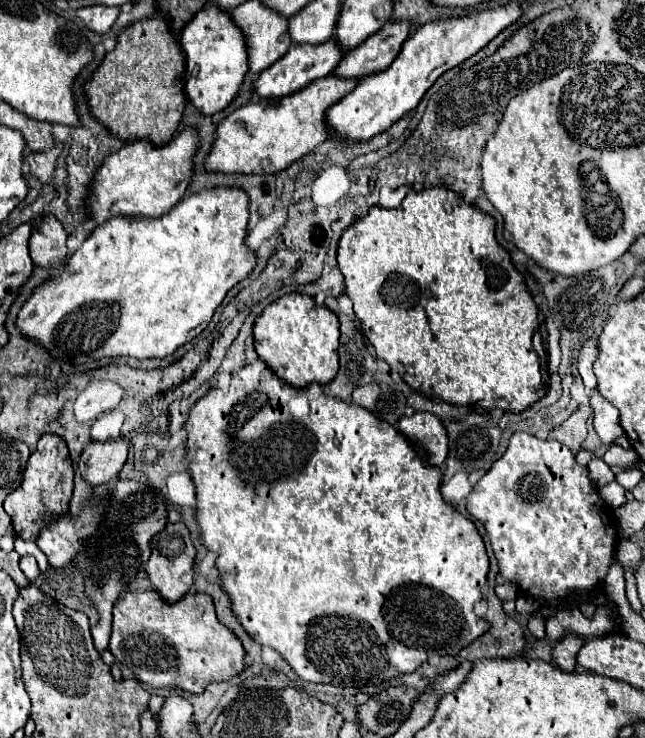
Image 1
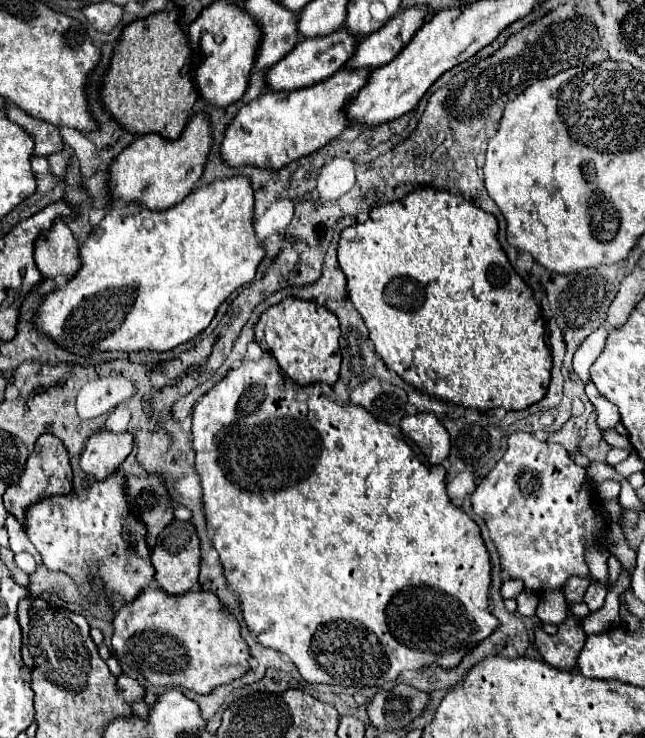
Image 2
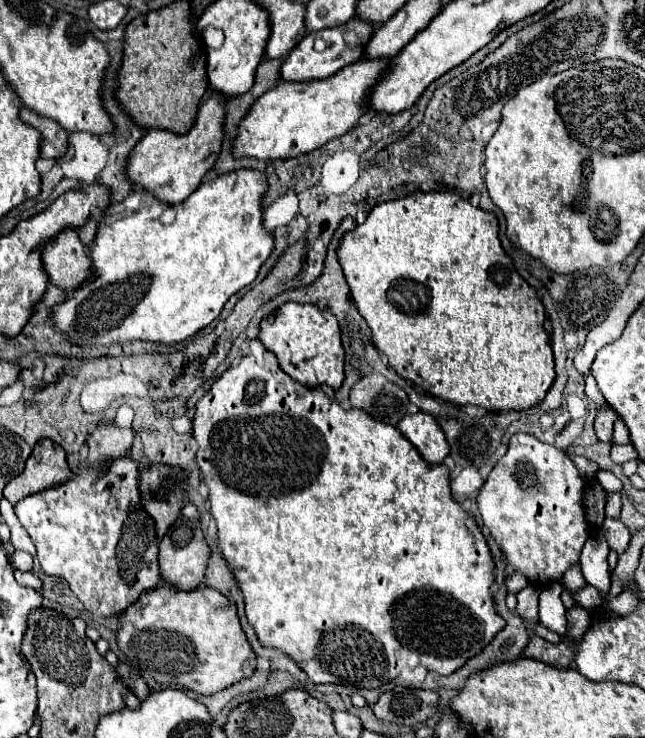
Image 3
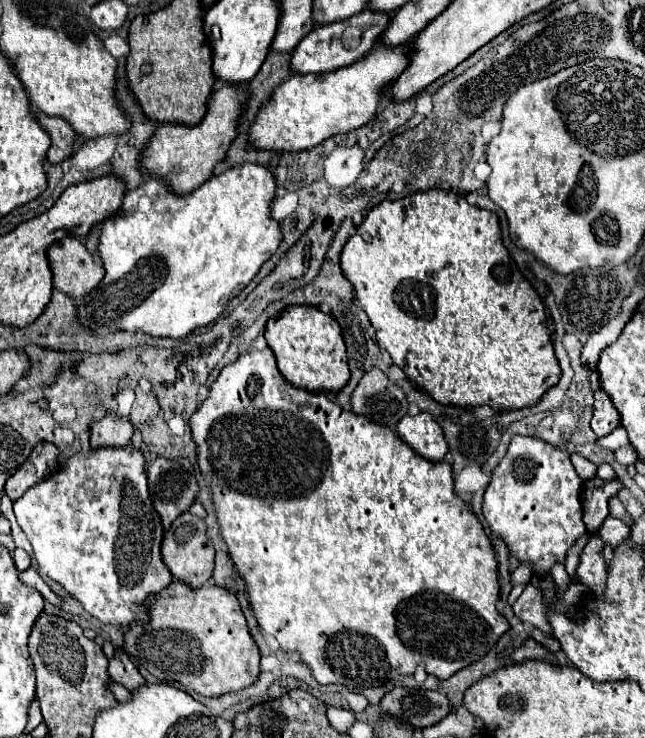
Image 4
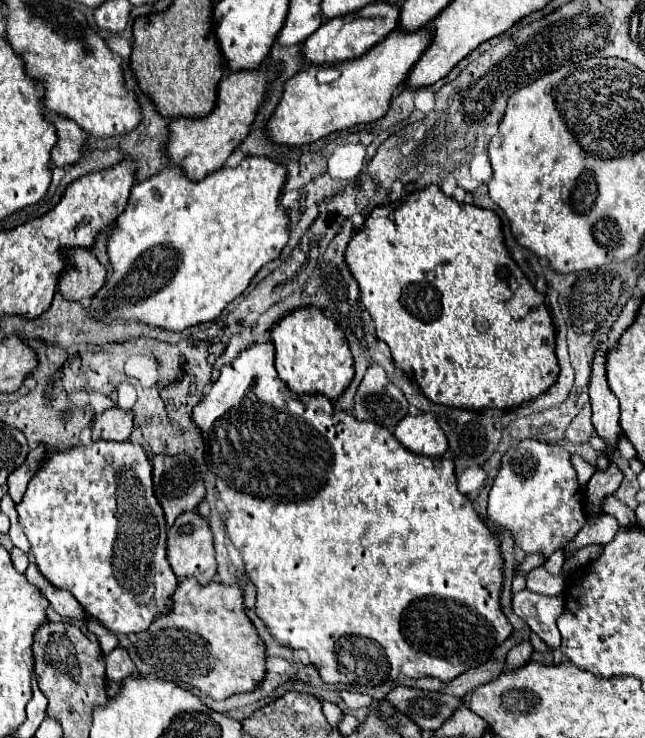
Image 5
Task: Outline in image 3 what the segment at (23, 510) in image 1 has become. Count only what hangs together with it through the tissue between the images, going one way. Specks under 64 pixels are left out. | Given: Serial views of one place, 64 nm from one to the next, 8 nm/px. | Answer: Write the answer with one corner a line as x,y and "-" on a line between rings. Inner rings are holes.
44,438
36,442
30,458
26,460
26,468
20,476
16,476
4,488
4,498
16,506
16,502
26,496
38,494
42,490
60,486
72,478
72,470
66,462
66,452
60,444

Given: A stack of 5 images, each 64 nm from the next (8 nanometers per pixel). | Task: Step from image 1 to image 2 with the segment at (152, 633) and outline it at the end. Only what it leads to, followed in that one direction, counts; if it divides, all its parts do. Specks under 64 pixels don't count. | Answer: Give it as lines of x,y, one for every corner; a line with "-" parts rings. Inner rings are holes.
144,588
140,596
118,608
112,650
120,662
138,670
148,684
186,688
196,694
208,694
216,686
230,684
250,668
250,652
240,636
238,622
222,610
216,594
204,590
170,598
158,588

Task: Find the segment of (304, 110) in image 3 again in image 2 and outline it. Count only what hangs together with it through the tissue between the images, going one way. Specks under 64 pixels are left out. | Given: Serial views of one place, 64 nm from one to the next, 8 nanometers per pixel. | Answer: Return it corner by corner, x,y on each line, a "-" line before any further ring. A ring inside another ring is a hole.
342,68
330,78
300,90
260,94
260,98
242,106
236,118
228,124
220,144
222,162
232,168
266,168
268,162
270,170
280,170
290,162
316,152
346,128
348,122
342,114
342,108
350,98
354,98
366,80
368,70
348,72

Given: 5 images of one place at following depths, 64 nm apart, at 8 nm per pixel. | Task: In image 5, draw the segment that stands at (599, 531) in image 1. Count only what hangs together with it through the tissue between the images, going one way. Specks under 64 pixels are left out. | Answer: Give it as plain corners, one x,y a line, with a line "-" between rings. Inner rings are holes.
520,440
502,456
502,466
494,478
488,496
488,518
498,526
510,530
514,544
524,554
540,554
550,558
586,524
582,508
582,492
576,470
570,464
570,452
562,446

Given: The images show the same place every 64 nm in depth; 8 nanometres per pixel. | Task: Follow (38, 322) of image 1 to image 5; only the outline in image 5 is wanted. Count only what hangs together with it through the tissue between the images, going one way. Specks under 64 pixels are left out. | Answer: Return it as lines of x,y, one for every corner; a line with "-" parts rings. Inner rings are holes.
248,156
236,168
220,168
218,172
208,174
200,182
190,182
176,168
164,168
162,172
150,176
148,180
134,184
132,192
130,192
130,198
128,198
128,204
126,204
126,210
110,226
110,236
108,236
108,242
106,242
106,250
108,250
108,258
110,258
110,274
108,274
106,284
102,286
102,290
96,296
92,296
88,314
92,318
108,322
108,324
110,322
130,322
130,320
134,320
134,322
142,322
146,326
164,328
164,330
172,330
172,332
182,332
190,326
212,322
214,318
218,318
222,314
222,310
248,288
254,274
264,264
278,258
280,250
288,242
288,214
278,204
284,180
286,180
286,168
284,166
278,166
272,160
262,158
262,156

